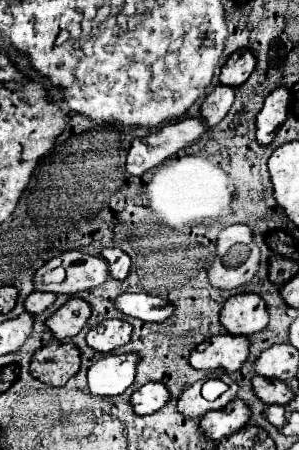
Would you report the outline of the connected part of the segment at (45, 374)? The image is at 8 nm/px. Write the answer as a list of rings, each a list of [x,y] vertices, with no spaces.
[[[53,341],[31,357],[29,371],[51,387],[63,387],[79,371],[79,349],[71,341]]]

